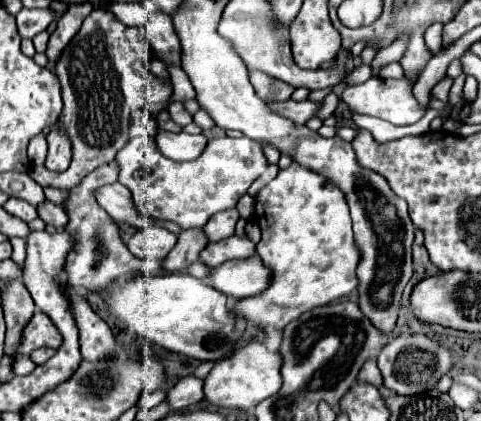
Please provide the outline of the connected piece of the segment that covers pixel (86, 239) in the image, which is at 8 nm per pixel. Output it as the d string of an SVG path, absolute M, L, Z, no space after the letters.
M115 160L95 168L77 186L69 188L69 196L63 204L63 210L69 218L69 222L63 230L69 232L75 242L71 252L67 254L67 260L63 266L65 278L71 286L81 286L81 288L87 288L89 292L101 292L117 278L133 274L133 272L143 272L143 274L151 274L151 276L161 274L159 262L143 262L127 250L125 242L121 240L121 230L115 226L115 220L99 206L99 202L95 198L95 192L105 184L117 182L117 176L119 176L119 166Z

